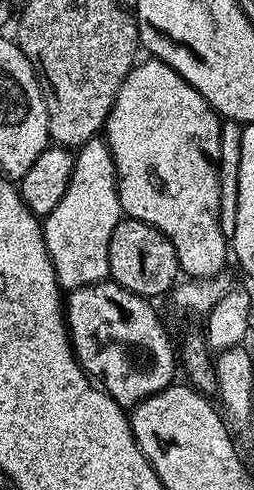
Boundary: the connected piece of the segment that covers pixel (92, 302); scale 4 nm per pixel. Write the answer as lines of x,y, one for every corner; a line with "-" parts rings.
110,279
72,289
65,297
67,334
71,337
75,358
79,360
79,365
87,376
97,382
98,388
104,389
115,402
124,407
138,405
146,397
167,389
176,380
177,349
175,345
171,346
171,337
151,305
154,304
148,298
138,297
133,291

